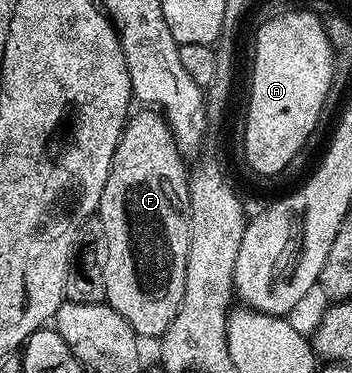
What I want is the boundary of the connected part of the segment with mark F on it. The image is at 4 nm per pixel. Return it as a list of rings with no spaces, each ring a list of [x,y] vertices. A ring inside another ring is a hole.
[[[153,109],[138,110],[142,111],[136,112],[137,110],[135,110],[127,118],[125,127],[122,128],[122,136],[112,157],[108,181],[104,181],[104,193],[100,197],[96,219],[102,222],[102,235],[106,238],[106,243],[104,242],[105,302],[117,313],[120,313],[120,316],[124,317],[125,321],[128,321],[128,325],[132,327],[137,336],[145,337],[147,335],[148,338],[157,340],[166,332],[168,325],[172,325],[172,321],[180,309],[180,301],[184,301],[184,273],[188,265],[188,237],[190,236],[190,181],[185,165],[187,162],[178,151],[176,141],[172,137],[172,129],[166,124],[165,117]]]

